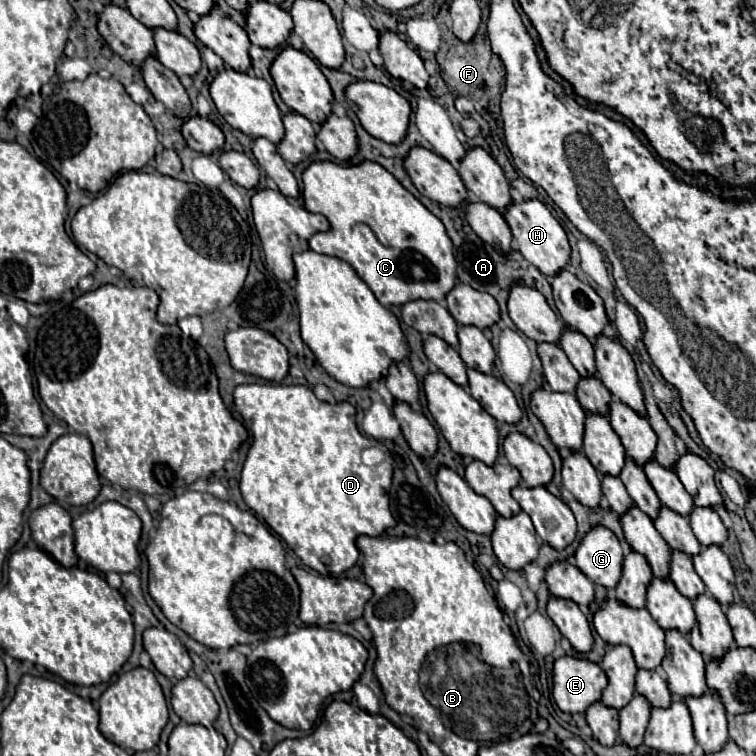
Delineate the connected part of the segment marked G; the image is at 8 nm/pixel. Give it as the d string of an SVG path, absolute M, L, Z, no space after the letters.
M596 524L576 550L576 566L596 584L614 588L620 580L624 552L618 538L606 526Z

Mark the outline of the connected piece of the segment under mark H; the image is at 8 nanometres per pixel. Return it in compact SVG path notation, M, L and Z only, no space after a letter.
M534 198L534 200L524 200L520 204L512 202L504 210L504 220L512 230L512 236L516 240L516 250L522 252L522 256L530 264L534 264L544 276L554 276L562 266L568 264L570 244L566 232L540 200Z

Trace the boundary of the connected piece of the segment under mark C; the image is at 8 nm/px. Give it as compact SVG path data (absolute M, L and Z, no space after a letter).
M320 160L304 170L302 182L304 208L324 214L330 222L330 230L310 236L308 246L318 254L346 260L380 304L402 306L418 298L440 302L454 288L456 260L444 224L386 168L370 160L360 164Z

